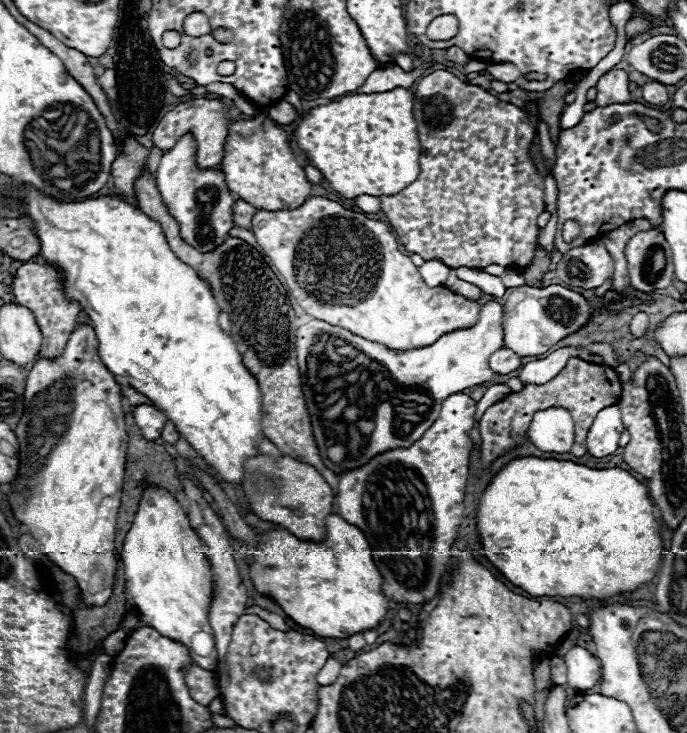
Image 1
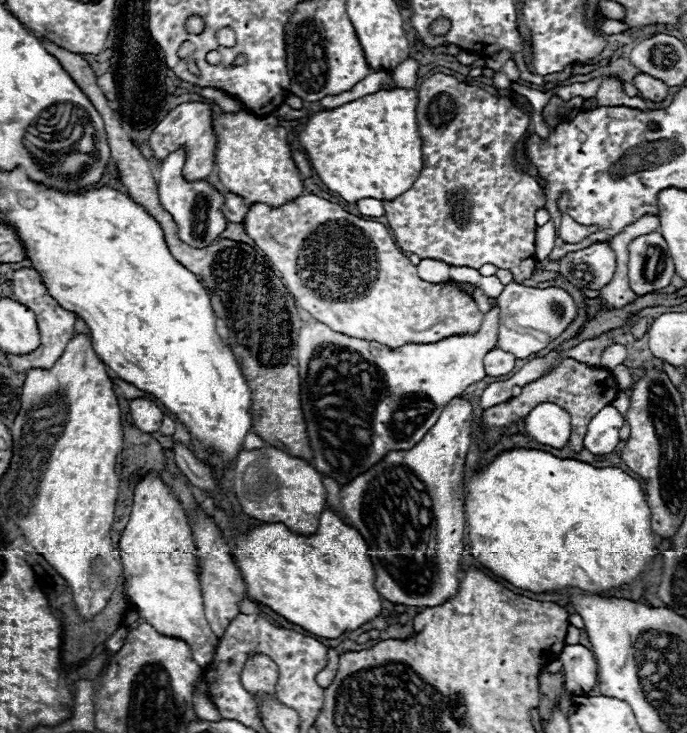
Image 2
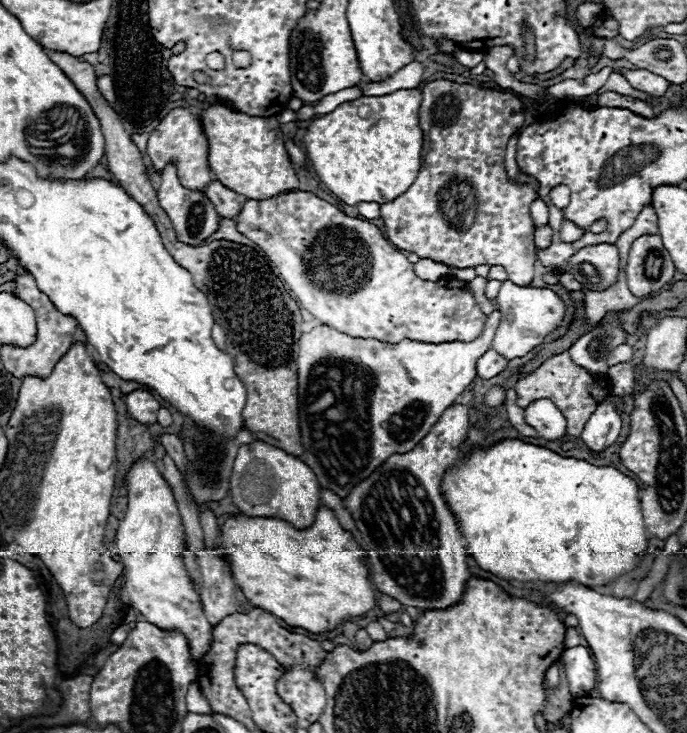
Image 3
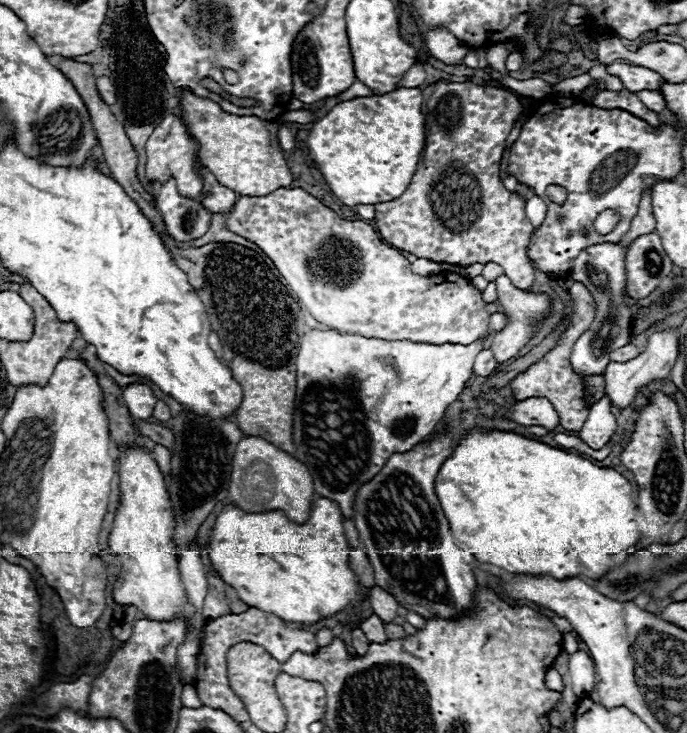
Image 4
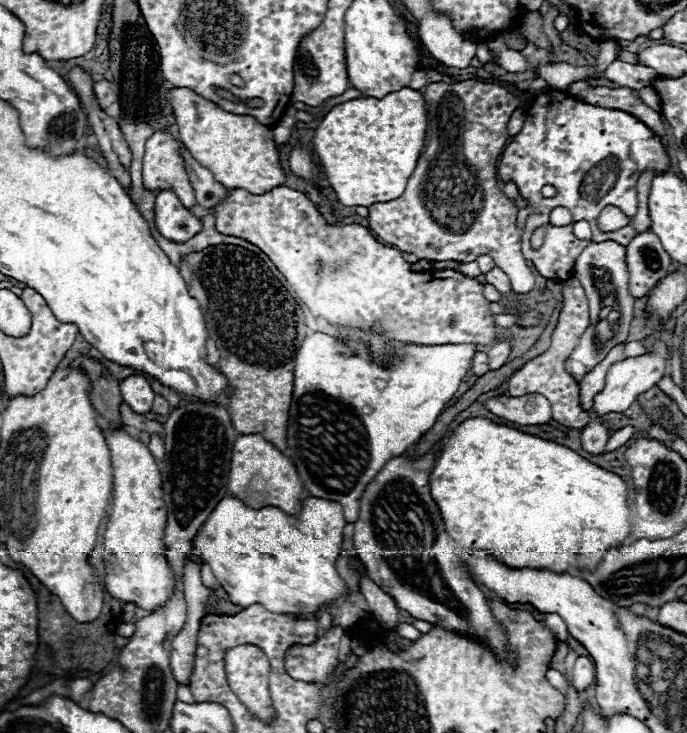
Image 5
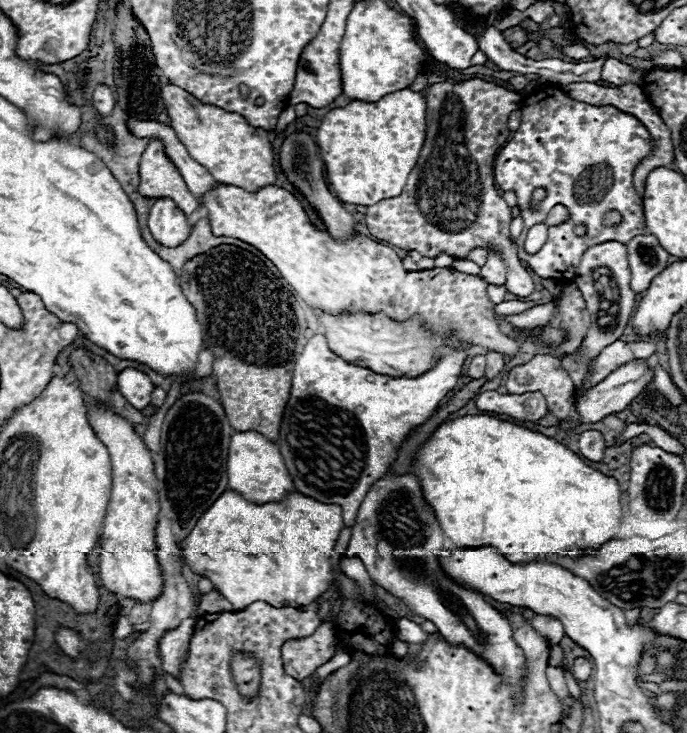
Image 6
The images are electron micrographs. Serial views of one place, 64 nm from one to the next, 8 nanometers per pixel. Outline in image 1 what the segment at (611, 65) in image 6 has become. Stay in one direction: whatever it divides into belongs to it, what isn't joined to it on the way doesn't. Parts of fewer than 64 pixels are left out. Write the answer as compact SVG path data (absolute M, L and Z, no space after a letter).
M652 80L652 82L646 82L646 84L640 86L640 88L642 88L642 96L644 96L644 100L650 102L650 104L662 106L662 104L666 104L666 102L670 100L668 90L666 90L666 86L664 86L662 82Z

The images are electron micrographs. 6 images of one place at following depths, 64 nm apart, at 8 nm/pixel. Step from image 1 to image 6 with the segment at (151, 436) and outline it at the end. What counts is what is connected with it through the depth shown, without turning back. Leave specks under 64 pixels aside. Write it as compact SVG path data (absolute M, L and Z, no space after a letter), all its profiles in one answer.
M124 368L118 374L118 388L122 396L138 410L146 408L150 404L150 394L154 384L150 382L148 374L136 370L136 368Z

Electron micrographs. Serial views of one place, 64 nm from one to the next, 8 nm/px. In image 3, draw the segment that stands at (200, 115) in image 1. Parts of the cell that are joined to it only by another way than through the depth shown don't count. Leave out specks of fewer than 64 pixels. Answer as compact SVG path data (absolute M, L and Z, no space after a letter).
M174 108L166 114L166 118L154 128L154 132L148 138L148 158L152 162L152 170L162 174L168 162L176 164L178 180L188 190L202 190L210 182L210 166L208 166L208 142L202 134L200 122L196 112L190 112L186 108Z

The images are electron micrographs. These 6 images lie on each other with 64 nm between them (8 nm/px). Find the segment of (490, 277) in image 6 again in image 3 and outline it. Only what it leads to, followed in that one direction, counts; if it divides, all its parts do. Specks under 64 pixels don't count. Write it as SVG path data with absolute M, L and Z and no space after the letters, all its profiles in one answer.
M504 280L500 286L500 292L496 296L498 310L502 314L500 328L496 330L496 336L492 340L492 348L512 360L518 356L526 356L532 348L542 344L542 338L550 334L564 318L566 306L562 300L548 288L528 288L528 286L516 286L510 280Z

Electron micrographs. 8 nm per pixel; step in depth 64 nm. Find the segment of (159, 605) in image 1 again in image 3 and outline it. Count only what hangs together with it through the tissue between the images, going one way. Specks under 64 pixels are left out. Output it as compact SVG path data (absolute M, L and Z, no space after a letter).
M140 458L130 466L126 474L126 490L128 510L114 536L116 552L122 556L122 576L126 576L120 588L120 598L126 606L138 610L146 622L166 630L182 630L192 648L192 656L200 660L208 650L212 626L202 612L200 596L184 568L184 528L172 490L158 466L146 458Z

